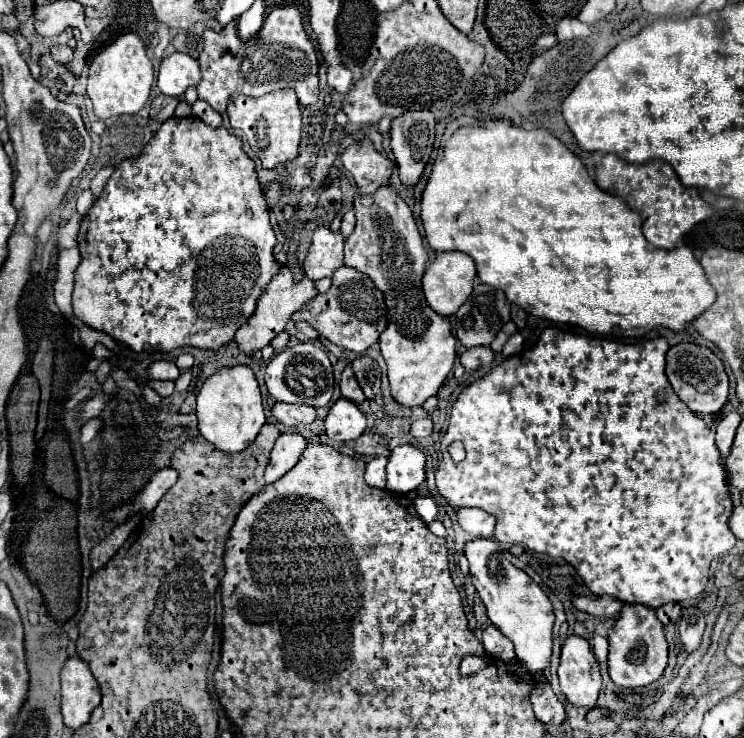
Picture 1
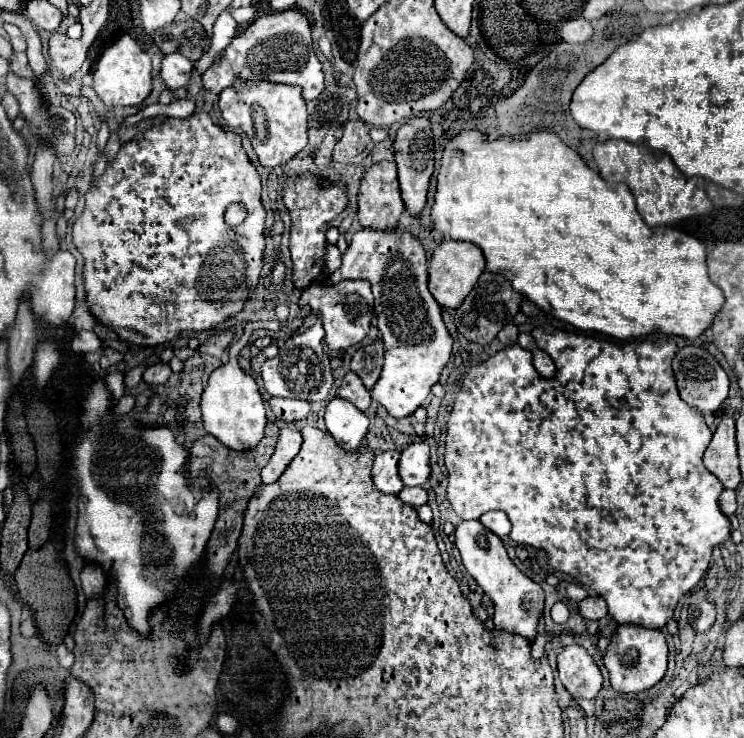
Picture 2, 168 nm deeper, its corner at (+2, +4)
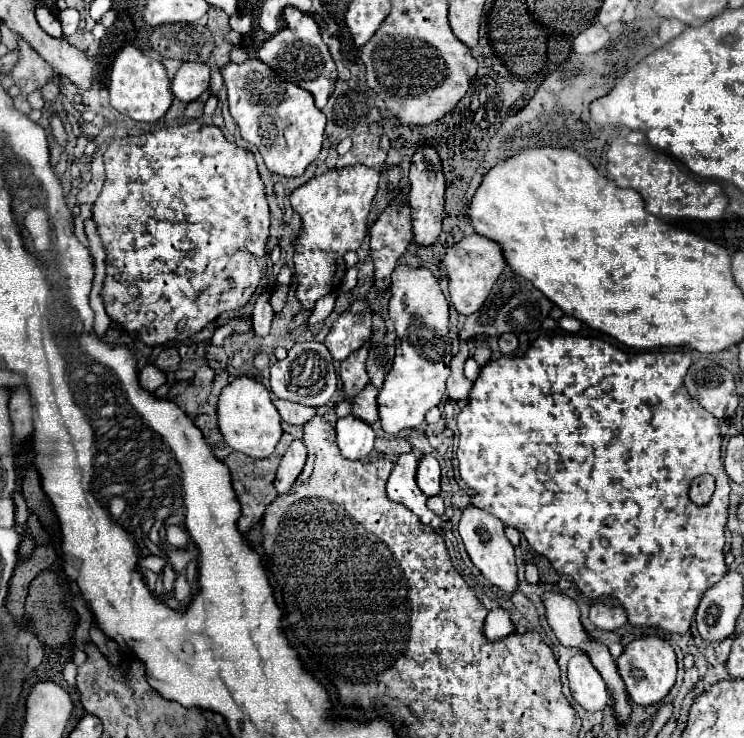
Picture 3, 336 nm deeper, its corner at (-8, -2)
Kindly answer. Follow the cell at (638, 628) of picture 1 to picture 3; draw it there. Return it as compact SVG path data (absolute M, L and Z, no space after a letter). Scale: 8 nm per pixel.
M653 635L647 637L639 637L635 641L631 641L625 651L621 653L621 657L617 659L619 665L619 673L627 685L627 693L629 699L637 705L655 705L659 703L669 689L675 683L675 675L677 675L677 661L675 661L675 651L673 647Z

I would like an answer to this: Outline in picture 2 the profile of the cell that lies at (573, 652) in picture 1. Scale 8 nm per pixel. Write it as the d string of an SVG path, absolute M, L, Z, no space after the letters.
M581 645L563 647L557 655L557 669L563 687L573 695L573 699L593 699L603 685L597 663Z

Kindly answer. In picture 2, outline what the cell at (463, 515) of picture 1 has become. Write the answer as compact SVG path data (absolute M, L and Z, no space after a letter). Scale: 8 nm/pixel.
M489 511L489 513L481 515L479 521L481 521L489 531L493 531L493 533L499 535L499 537L505 537L505 535L509 533L509 529L511 529L509 519L507 519L505 513L501 513L501 511Z

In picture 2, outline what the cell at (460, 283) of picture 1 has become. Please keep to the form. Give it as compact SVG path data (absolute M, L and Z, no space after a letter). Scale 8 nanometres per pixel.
M447 239L431 255L431 261L429 261L429 291L441 307L457 309L461 305L463 297L469 295L469 291L477 283L483 269L485 269L485 257L483 257L483 253L477 245Z

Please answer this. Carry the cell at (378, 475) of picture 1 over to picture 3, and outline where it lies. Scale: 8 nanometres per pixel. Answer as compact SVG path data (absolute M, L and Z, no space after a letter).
M405 453L399 457L399 461L395 463L395 469L387 481L387 495L405 505L407 509L411 509L421 523L431 525L433 529L451 529L451 521L443 521L439 515L435 515L429 507L427 507L427 497L423 495L423 491L417 487L415 483L415 475L417 475L417 463L419 459L413 453Z

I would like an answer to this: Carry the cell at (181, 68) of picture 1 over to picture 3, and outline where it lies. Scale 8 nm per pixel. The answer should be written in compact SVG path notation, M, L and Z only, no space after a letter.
M183 63L171 81L171 91L183 103L191 103L209 89L209 65Z

